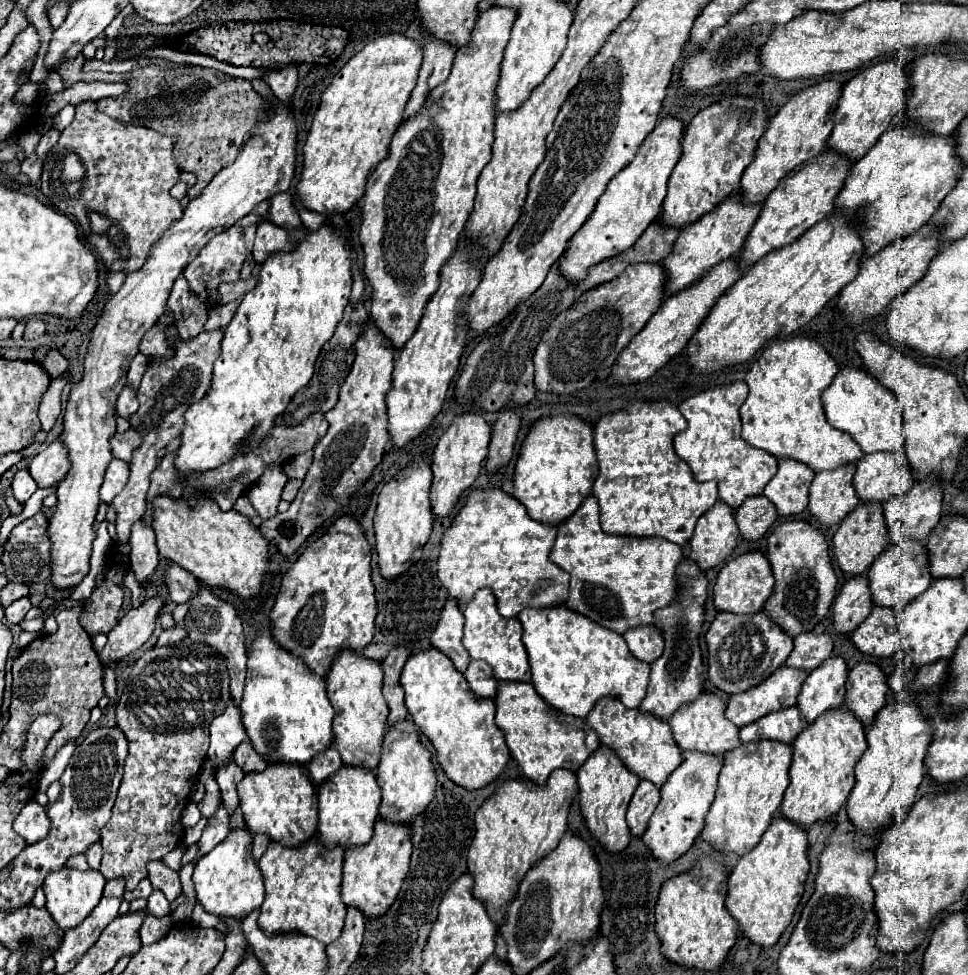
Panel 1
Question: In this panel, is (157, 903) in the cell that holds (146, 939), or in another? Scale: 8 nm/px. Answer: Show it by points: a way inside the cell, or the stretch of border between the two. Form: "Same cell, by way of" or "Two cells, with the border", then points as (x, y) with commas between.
Two cells, with the border (149, 915), (154, 915), (155, 917), (159, 918), (165, 917), (166, 915), (170, 915)

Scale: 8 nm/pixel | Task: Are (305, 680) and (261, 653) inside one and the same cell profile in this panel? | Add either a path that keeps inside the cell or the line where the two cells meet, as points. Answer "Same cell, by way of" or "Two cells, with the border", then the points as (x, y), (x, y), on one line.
Same cell, by way of (284, 674)

